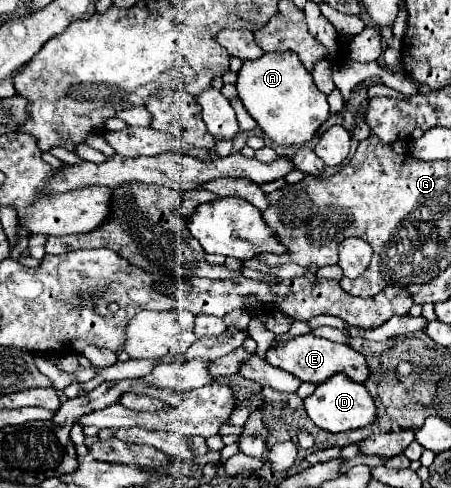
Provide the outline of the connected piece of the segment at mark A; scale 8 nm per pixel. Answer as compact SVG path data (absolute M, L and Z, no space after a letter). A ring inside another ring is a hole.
M270 52L258 60L244 62L238 72L236 88L248 114L258 122L262 132L280 146L294 146L312 140L316 130L330 116L326 96L316 88L312 74L300 66L300 60L294 54Z

